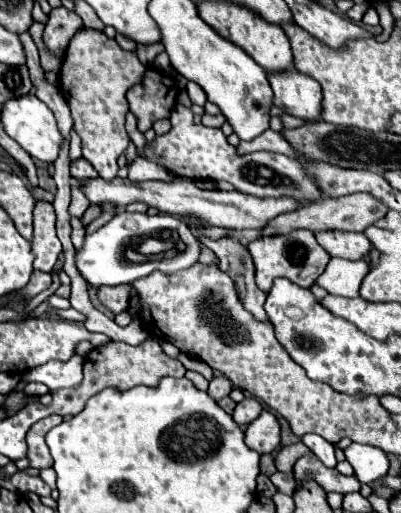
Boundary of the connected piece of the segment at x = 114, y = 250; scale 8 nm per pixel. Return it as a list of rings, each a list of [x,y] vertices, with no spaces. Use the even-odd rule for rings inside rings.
[[[119,212],[113,220],[109,220],[99,230],[95,230],[91,234],[85,234],[83,246],[79,250],[75,250],[75,266],[77,266],[79,274],[83,276],[83,280],[95,290],[99,290],[101,286],[131,284],[131,282],[135,282],[143,276],[149,276],[155,270],[165,272],[165,274],[179,272],[179,270],[185,270],[185,268],[193,266],[197,262],[197,258],[199,258],[199,244],[179,216],[167,216],[167,214],[147,216],[147,214],[139,214],[139,212]],[[161,230],[175,230],[179,234],[179,240],[185,244],[185,250],[175,254],[173,258],[163,258],[163,260],[145,262],[145,264],[133,264],[125,258],[125,248],[123,248],[125,242],[129,242],[133,238],[147,238],[147,236],[151,236],[155,232],[161,232]]]

